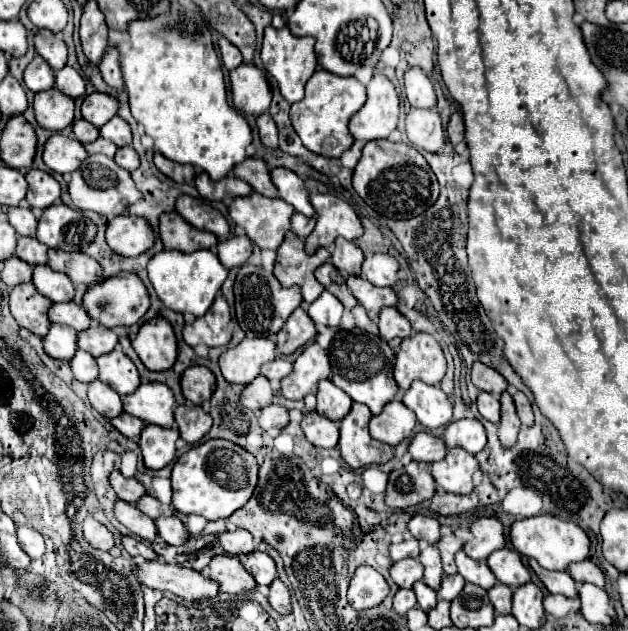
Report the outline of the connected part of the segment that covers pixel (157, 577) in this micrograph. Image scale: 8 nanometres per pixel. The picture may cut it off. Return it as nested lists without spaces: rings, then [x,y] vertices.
[[[152,560],[136,566],[134,574],[140,584],[162,592],[172,592],[188,602],[214,598],[218,594],[218,584],[214,580],[208,580],[204,574],[182,566]]]

